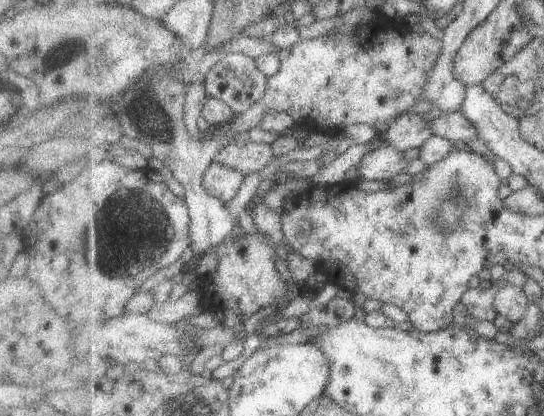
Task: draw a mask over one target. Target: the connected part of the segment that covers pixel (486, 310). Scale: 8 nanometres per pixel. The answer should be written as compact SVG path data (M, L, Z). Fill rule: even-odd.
M504 280L496 282L493 288L489 288L487 284L483 284L477 288L472 288L463 297L462 302L467 307L471 317L480 319L480 321L489 321L491 323L494 323L494 320L496 320L496 318L498 318L499 316L499 313L497 312L497 309L495 308L495 301L500 290L498 286L501 286L502 288L501 282L504 283L505 285L507 284L506 282L504 282Z

